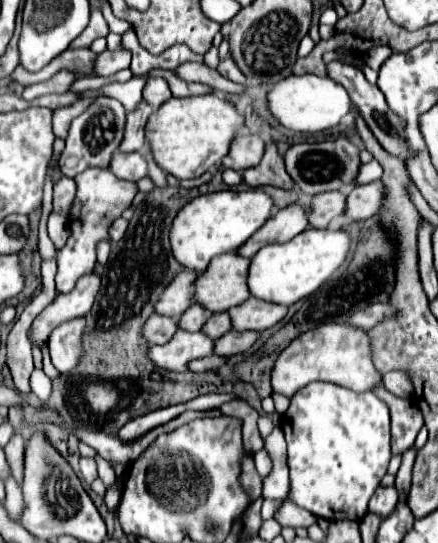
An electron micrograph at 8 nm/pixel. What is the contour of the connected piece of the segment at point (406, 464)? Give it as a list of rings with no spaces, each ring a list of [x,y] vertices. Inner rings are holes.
[[[411,448],[411,452],[405,452],[403,456],[403,462],[401,462],[401,468],[397,472],[397,478],[395,478],[395,488],[397,492],[409,492],[409,486],[411,486],[411,468],[413,468],[413,462],[415,462],[415,448]]]

